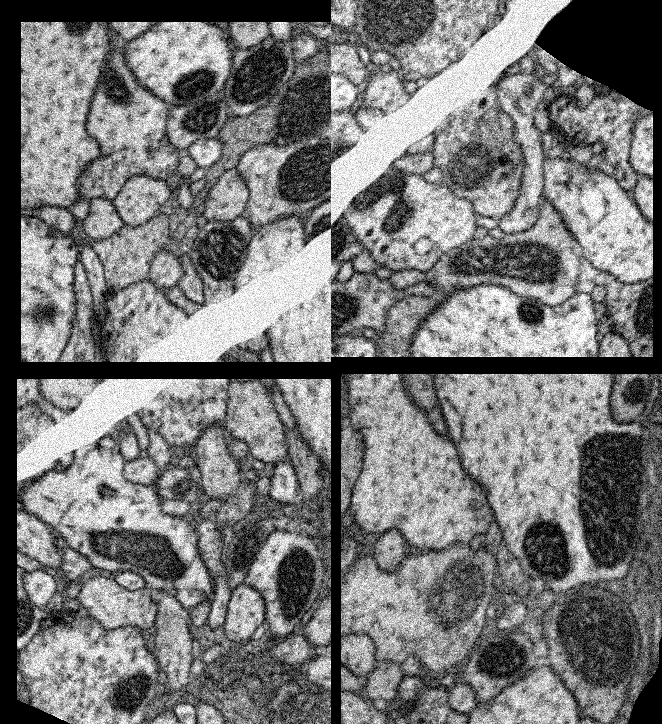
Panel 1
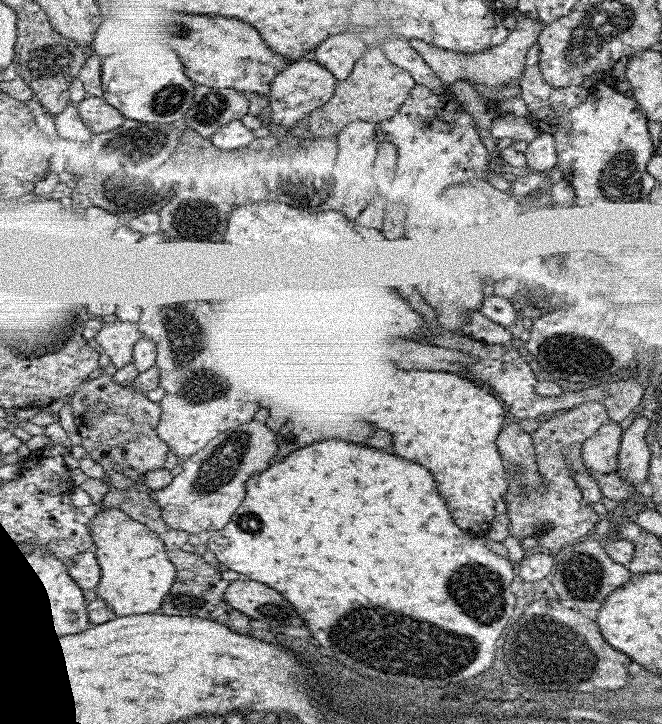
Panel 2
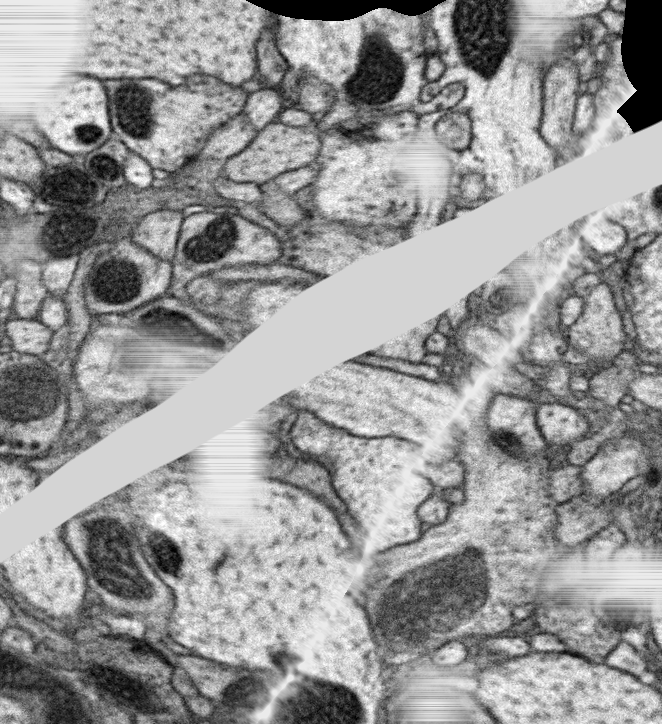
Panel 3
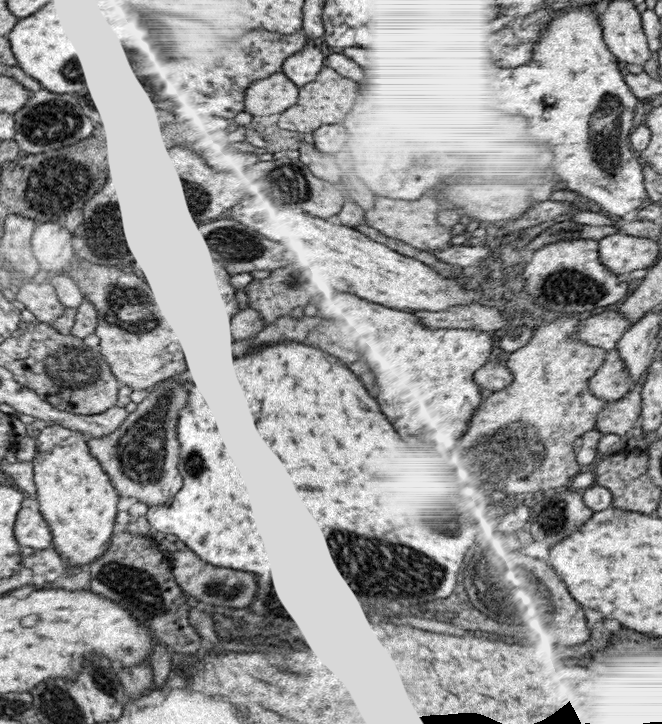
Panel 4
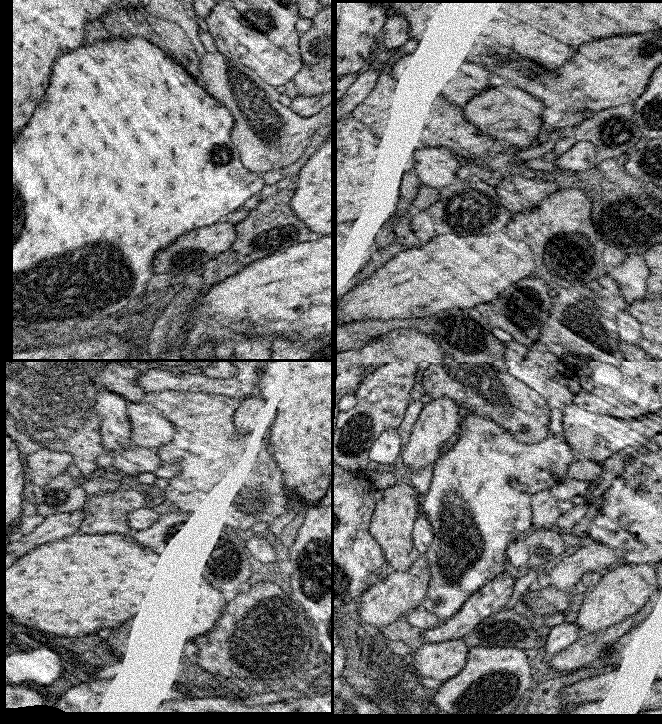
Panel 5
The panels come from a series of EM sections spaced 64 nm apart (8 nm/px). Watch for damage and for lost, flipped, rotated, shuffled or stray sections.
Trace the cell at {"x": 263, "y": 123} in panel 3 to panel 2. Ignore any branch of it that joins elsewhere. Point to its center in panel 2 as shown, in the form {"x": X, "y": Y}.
{"x": 338, "y": 54}

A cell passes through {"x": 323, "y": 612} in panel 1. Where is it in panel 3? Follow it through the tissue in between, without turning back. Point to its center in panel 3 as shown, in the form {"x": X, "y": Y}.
{"x": 565, "y": 482}

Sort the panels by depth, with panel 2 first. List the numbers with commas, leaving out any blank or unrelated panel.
2, 5, 1, 4, 3

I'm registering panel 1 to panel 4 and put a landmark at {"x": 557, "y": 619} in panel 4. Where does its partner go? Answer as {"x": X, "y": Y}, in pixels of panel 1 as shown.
{"x": 601, "y": 686}

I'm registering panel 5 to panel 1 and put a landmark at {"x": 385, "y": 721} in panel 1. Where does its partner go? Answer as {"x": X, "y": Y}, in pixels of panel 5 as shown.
{"x": 87, "y": 468}

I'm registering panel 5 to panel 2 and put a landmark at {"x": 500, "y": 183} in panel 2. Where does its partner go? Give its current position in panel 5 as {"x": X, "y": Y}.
{"x": 585, "y": 544}

